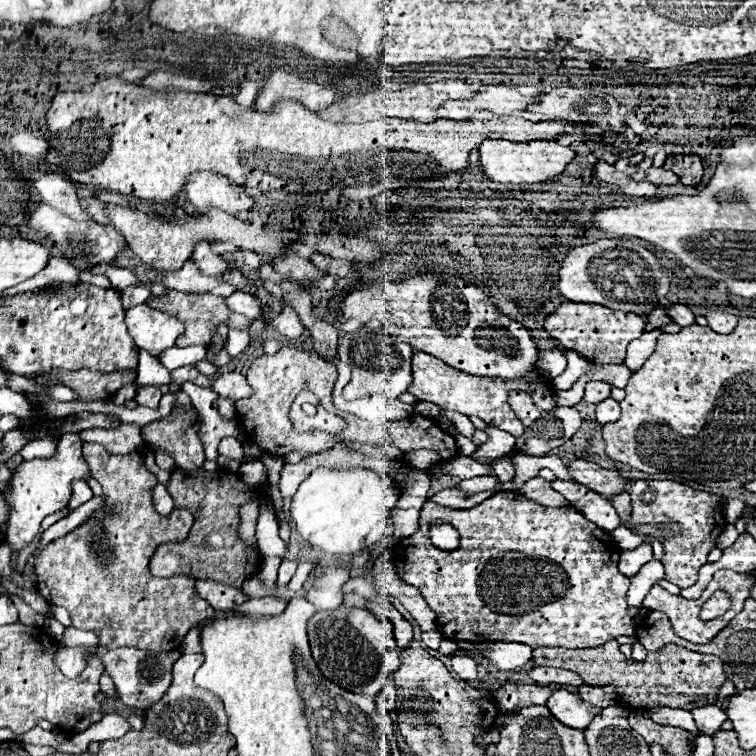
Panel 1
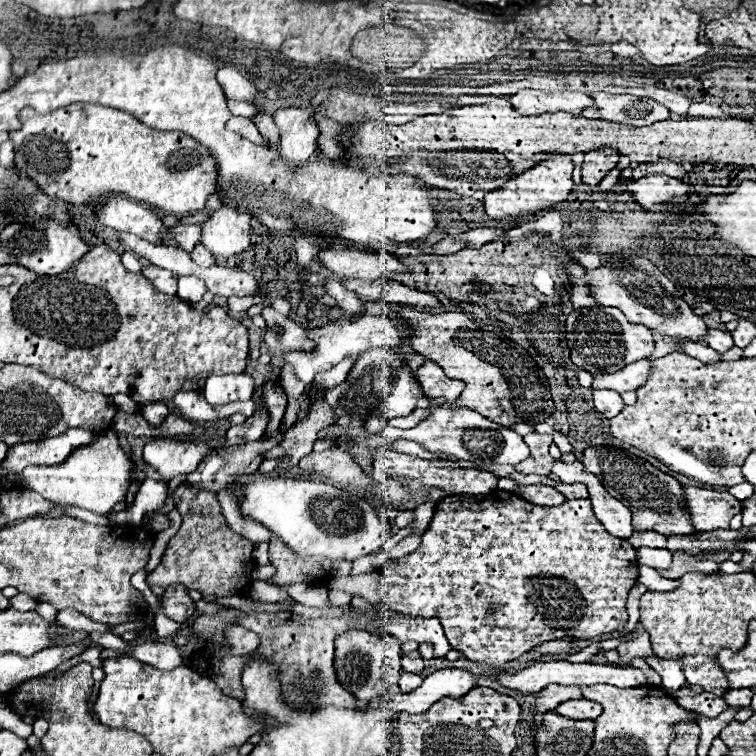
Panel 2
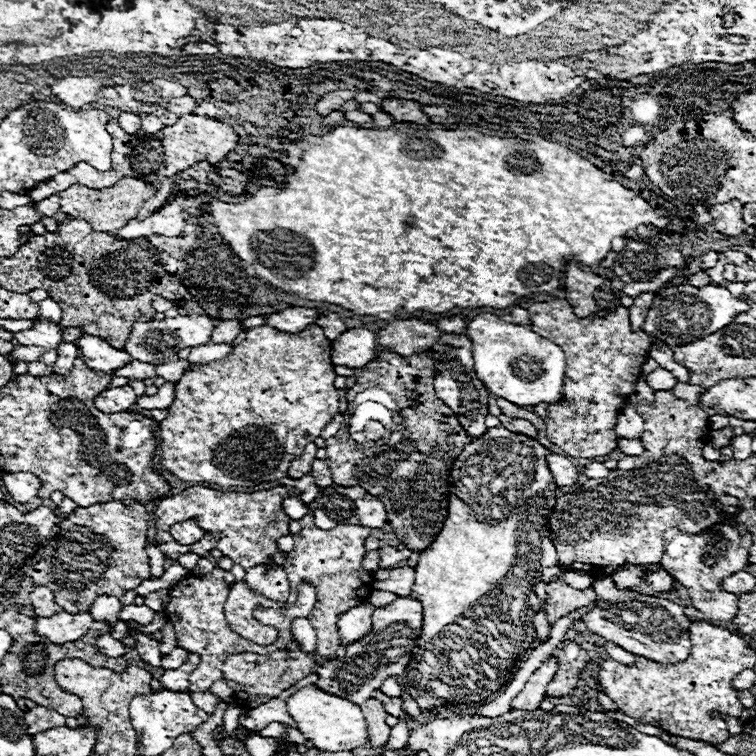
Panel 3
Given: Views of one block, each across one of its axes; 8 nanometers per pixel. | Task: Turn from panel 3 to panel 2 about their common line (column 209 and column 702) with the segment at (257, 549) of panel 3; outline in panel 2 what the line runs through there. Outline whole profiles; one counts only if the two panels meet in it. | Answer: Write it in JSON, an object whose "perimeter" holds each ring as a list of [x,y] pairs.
{"perimeter":[[[686,486],[686,500],[692,514],[692,524],[698,532],[728,528],[734,514],[742,512],[742,502],[728,492]]]}

